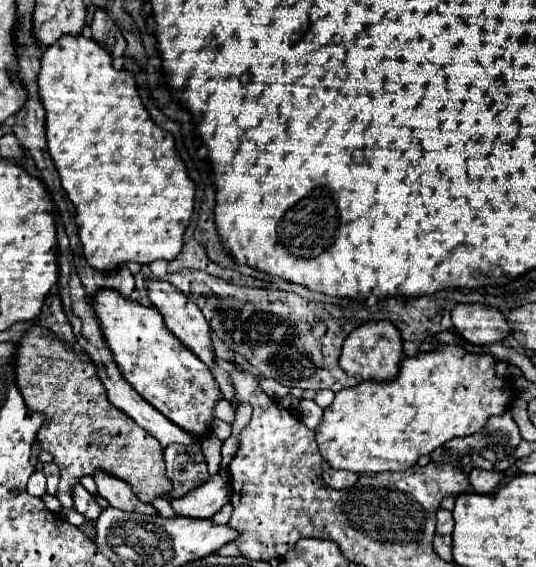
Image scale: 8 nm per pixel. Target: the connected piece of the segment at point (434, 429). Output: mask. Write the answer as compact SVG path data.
M439 345L431 353L403 359L399 375L393 381L361 381L351 389L335 393L333 403L323 411L323 421L315 429L315 437L323 459L335 469L353 473L405 471L413 467L421 455L429 455L449 439L477 433L489 417L509 409L515 397L517 393L511 383L495 377L495 359L491 355L473 355L463 347Z

